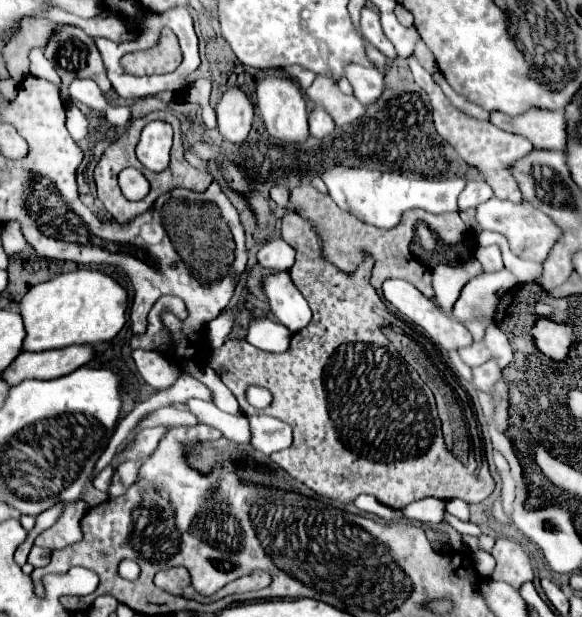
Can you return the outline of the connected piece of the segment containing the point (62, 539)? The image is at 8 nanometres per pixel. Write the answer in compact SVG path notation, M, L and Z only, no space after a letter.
M78 501L76 505L66 503L58 521L36 537L36 545L54 551L82 541L80 521L82 521L82 515L86 515L86 511L88 511L88 505L84 501Z

